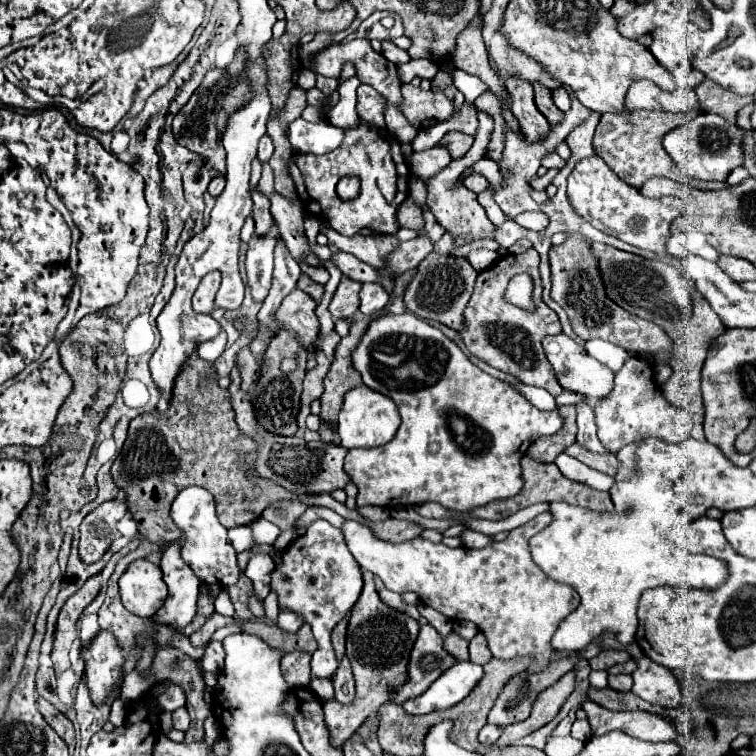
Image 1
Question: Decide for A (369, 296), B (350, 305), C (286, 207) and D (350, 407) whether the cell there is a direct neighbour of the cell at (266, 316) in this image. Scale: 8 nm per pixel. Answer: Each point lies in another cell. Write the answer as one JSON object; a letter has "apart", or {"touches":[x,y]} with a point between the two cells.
{"A":"apart","B":"apart","C":{"touches":[289,251]},"D":"apart"}

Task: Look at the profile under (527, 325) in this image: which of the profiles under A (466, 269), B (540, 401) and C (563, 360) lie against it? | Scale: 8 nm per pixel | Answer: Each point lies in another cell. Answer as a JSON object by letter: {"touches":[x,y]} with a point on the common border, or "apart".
{"A":{"touches":[467,302]},"B":{"touches":[539,387]},"C":{"touches":[549,360]}}

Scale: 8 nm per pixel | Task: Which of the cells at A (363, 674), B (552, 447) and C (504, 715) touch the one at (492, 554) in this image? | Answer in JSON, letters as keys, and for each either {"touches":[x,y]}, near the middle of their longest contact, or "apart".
{"A":{"touches":[369,571]},"B":"apart","C":{"touches":[538,672]}}

